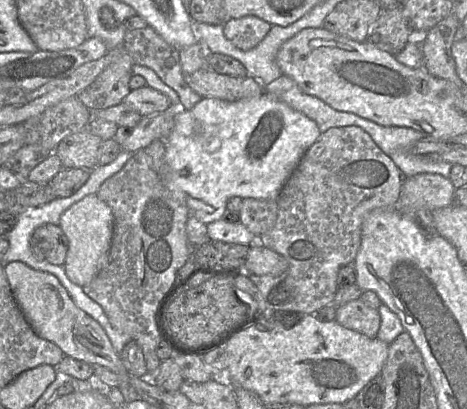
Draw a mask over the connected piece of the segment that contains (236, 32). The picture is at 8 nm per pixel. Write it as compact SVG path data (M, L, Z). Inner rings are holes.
M244 16L228 19L223 24L223 33L238 49L248 51L266 37L271 26L270 23L256 16Z

